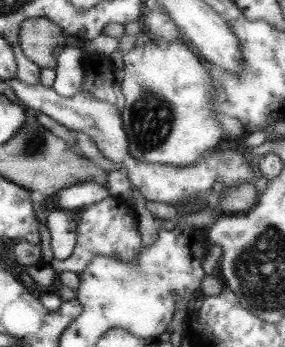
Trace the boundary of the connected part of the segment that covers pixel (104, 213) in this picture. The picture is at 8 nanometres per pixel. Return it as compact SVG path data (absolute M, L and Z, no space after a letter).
M112 197L104 198L87 207L77 208L76 212L69 212L76 220L74 224L74 248L66 260L52 260L52 270L54 272L82 273L84 267L94 259L96 255L114 257L124 263L134 259L134 255L144 247L140 234L137 230L137 216L133 208L128 208L124 204L116 204Z

